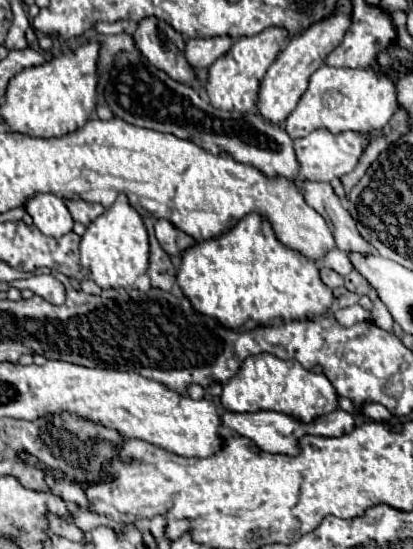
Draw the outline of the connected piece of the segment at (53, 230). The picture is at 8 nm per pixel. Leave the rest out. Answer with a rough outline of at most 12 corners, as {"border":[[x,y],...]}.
{"border":[[33,194],[25,210],[45,236],[73,228],[63,198]]}

